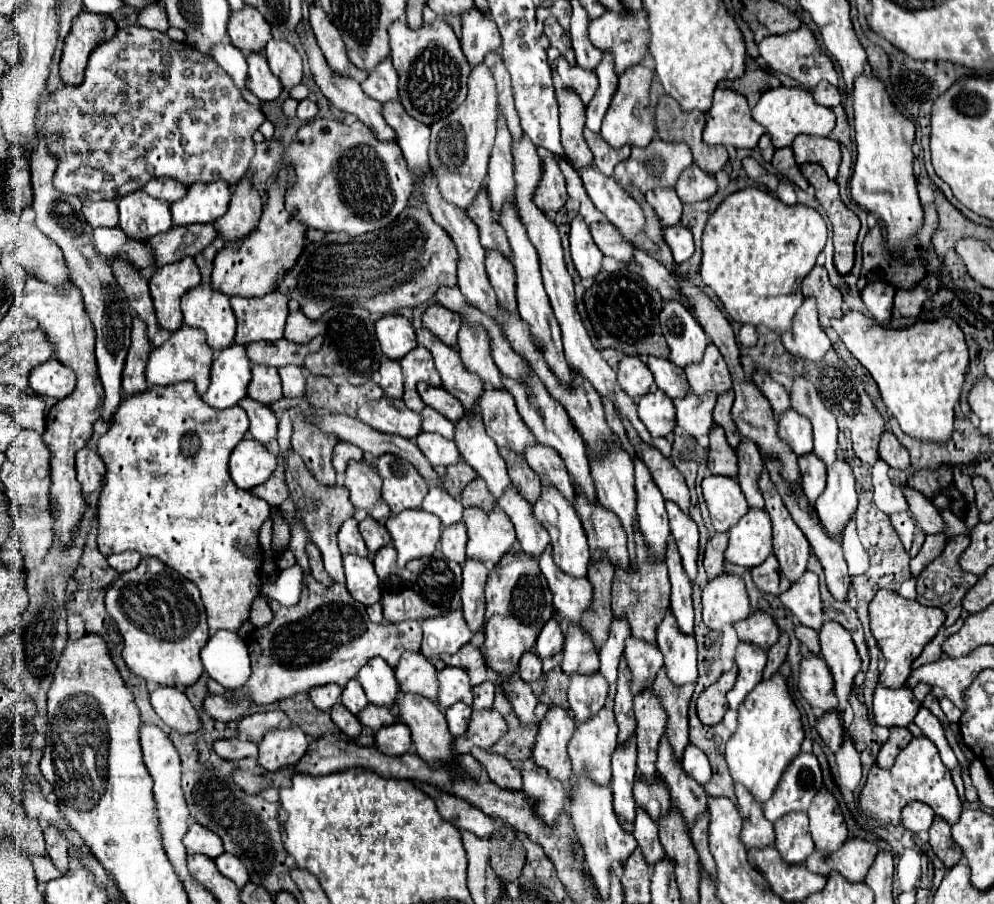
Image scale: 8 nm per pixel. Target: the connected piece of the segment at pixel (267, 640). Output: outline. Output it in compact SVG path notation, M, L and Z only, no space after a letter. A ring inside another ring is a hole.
M308 576L304 578L302 598L296 606L282 606L274 600L268 602L274 612L274 620L252 632L248 640L252 674L250 680L238 688L244 690L252 698L252 704L258 706L272 704L330 682L344 688L352 678L356 678L358 670L370 658L382 656L392 668L396 668L402 652L418 652L422 644L422 630L418 622L370 622L366 606L358 604L344 584L332 584L326 588Z

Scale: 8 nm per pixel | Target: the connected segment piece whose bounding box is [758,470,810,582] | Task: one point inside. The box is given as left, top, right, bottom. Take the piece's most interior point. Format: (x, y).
(791, 548)

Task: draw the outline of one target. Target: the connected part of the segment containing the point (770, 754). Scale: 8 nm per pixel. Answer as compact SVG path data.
M776 672L772 678L762 680L738 708L738 728L726 744L726 762L736 782L744 784L758 802L766 802L790 760L800 752L804 728L800 710L794 706L786 686L786 678Z

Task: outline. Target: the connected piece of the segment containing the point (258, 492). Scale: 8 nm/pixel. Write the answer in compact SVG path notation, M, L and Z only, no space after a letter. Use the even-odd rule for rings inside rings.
M274 472L264 484L256 486L250 490L254 496L266 500L272 508L278 508L286 498L288 498L288 488L286 488L286 482L284 482L284 476Z

